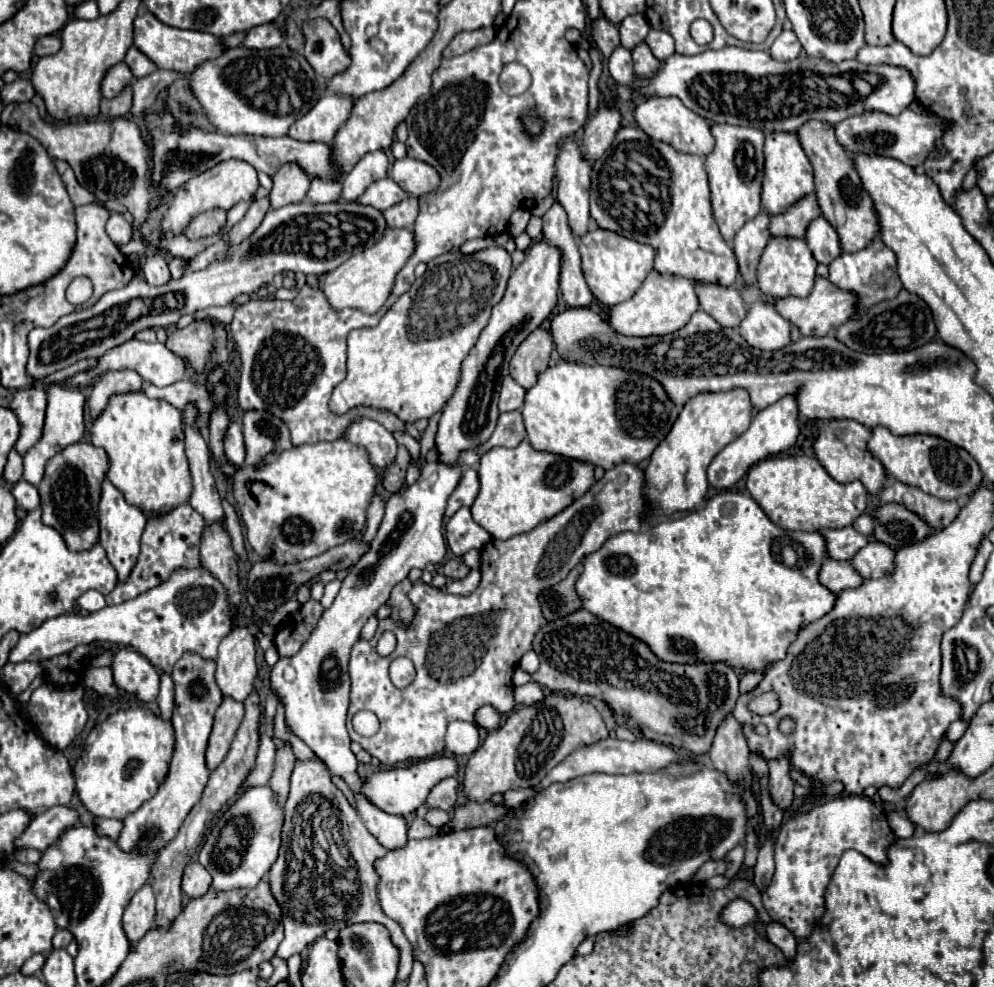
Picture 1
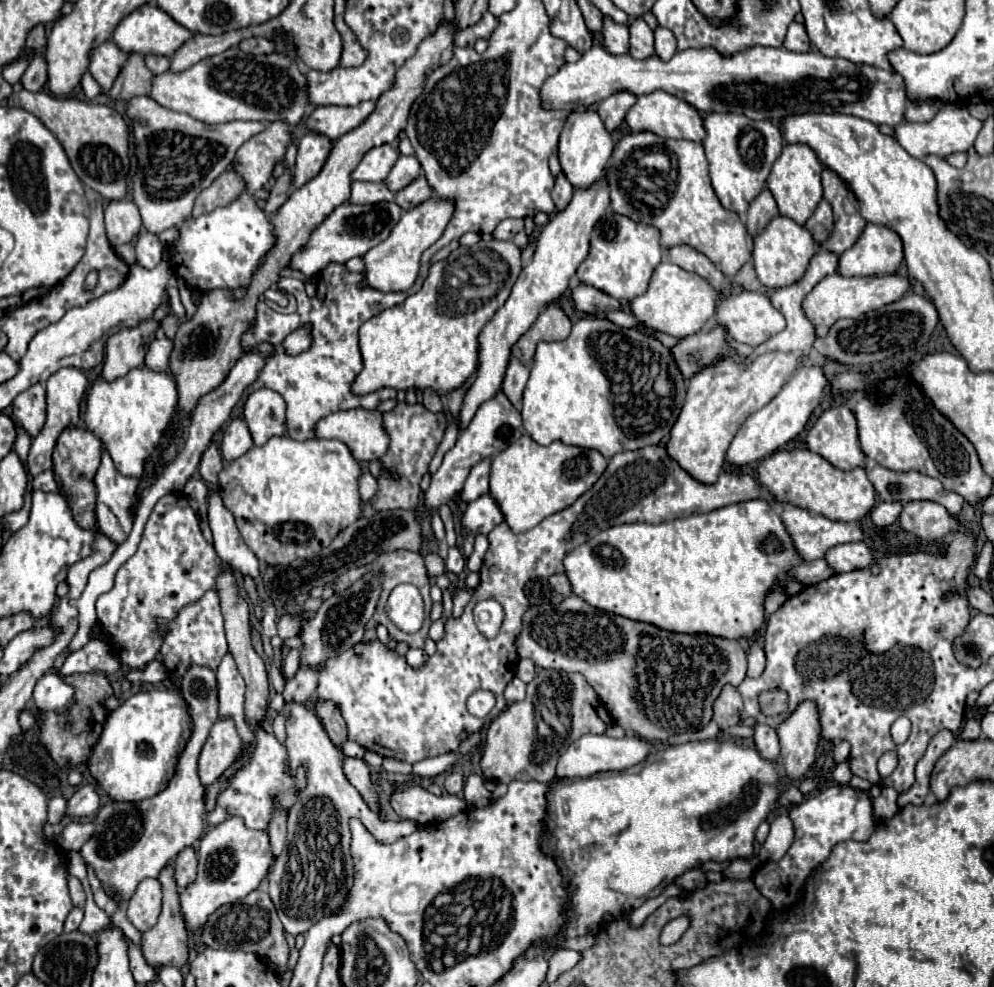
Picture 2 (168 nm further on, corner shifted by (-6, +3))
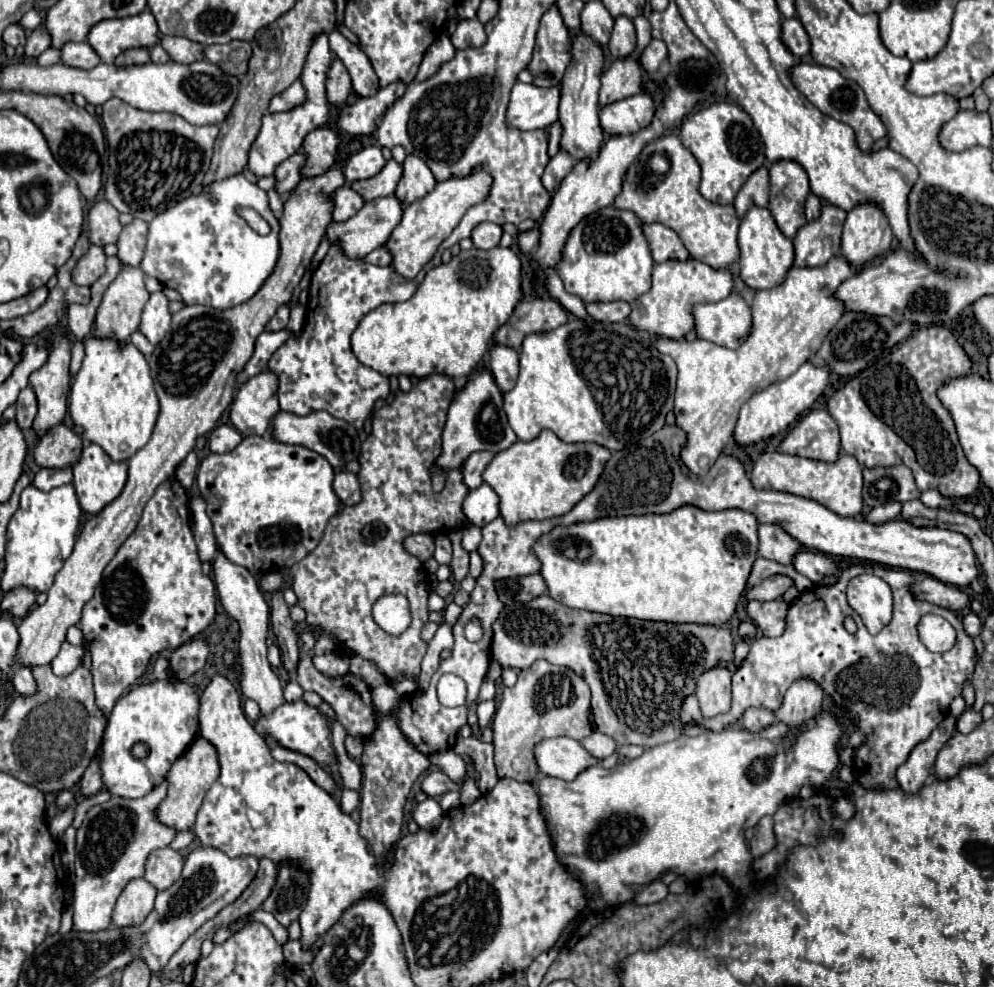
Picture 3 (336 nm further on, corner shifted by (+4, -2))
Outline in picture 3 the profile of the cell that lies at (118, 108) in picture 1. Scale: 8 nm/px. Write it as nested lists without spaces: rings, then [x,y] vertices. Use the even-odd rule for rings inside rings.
[[[130,48],[124,50],[118,58],[116,64],[124,66],[124,64],[148,64],[150,62],[150,48]]]

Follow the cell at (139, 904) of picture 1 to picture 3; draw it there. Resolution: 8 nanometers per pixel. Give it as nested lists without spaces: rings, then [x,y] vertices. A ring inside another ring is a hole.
[[[144,878],[130,880],[116,902],[112,914],[114,926],[142,924],[144,916],[148,916],[148,912],[152,912],[154,908],[154,898],[156,888],[152,888],[152,884],[148,884]]]

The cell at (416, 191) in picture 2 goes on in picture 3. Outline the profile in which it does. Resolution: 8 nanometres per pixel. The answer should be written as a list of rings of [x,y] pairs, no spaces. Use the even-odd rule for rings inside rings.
[[[408,154],[402,168],[404,168],[404,174],[396,186],[396,196],[404,200],[404,204],[424,198],[436,186],[434,174],[430,172],[428,164],[422,158]]]

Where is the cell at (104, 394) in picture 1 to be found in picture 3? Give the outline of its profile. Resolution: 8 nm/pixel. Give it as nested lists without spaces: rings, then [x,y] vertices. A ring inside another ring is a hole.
[[[122,266],[116,280],[106,288],[102,302],[96,310],[96,320],[94,320],[96,336],[116,336],[118,340],[128,340],[130,334],[138,330],[140,314],[142,314],[142,308],[148,302],[148,298],[150,298],[150,294],[144,288],[144,272],[140,272],[140,268]]]

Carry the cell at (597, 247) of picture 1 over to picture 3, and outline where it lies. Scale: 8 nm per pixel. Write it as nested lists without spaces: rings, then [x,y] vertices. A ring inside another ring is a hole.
[[[614,206],[586,216],[572,228],[562,250],[562,260],[556,264],[556,272],[562,278],[566,292],[582,298],[586,304],[614,300],[634,302],[640,294],[648,292],[652,268],[654,260],[638,216]]]

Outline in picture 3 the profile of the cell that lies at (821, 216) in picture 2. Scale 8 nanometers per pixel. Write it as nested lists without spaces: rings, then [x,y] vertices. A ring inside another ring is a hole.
[[[810,194],[808,200],[806,200],[806,218],[808,218],[808,222],[812,222],[812,220],[816,220],[820,216],[820,208],[822,208],[820,198]]]

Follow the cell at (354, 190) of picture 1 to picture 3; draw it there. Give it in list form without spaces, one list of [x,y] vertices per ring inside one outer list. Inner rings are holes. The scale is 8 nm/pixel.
[[[364,146],[360,152],[354,152],[348,158],[348,162],[344,166],[344,176],[348,182],[372,178],[384,168],[384,164],[386,164],[386,160],[378,146]]]

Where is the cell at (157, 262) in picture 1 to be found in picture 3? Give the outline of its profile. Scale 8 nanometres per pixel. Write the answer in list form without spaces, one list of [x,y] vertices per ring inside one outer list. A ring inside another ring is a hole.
[[[134,218],[128,226],[122,228],[122,234],[118,238],[118,258],[122,264],[140,266],[146,234],[148,234],[148,224],[140,218]]]

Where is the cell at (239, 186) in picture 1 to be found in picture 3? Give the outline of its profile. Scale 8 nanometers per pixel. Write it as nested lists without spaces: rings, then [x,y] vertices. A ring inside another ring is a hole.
[[[320,32],[312,40],[304,70],[300,74],[300,82],[302,82],[302,86],[306,90],[304,102],[294,106],[292,110],[286,110],[286,112],[266,114],[264,120],[262,120],[260,134],[258,134],[258,138],[254,140],[254,144],[250,148],[248,166],[258,178],[274,174],[274,170],[278,168],[280,162],[284,162],[286,158],[290,158],[292,154],[296,154],[302,148],[304,136],[308,132],[312,132],[314,128],[320,128],[320,126],[324,126],[328,122],[330,106],[328,106],[328,100],[326,100],[326,72],[330,68],[330,62],[332,62],[332,52],[330,52],[330,46],[328,46],[328,34]]]

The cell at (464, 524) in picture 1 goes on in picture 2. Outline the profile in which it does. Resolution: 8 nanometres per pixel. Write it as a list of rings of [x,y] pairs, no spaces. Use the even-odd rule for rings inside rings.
[[[490,493],[482,495],[482,499],[476,499],[470,503],[462,515],[462,537],[468,535],[488,535],[498,523],[502,523],[504,517],[498,511],[498,505],[490,497]]]

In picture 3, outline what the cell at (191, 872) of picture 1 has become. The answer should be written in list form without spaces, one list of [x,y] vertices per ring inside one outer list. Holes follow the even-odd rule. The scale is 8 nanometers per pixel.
[[[172,848],[154,850],[146,860],[144,880],[150,882],[156,890],[170,888],[182,872],[182,856]]]

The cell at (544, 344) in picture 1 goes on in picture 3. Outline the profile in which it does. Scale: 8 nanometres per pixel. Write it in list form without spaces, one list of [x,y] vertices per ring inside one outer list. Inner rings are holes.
[[[534,298],[522,300],[514,314],[502,324],[494,334],[494,344],[504,344],[514,350],[520,350],[524,336],[534,332],[546,332],[566,324],[568,316],[562,304],[554,298]]]

